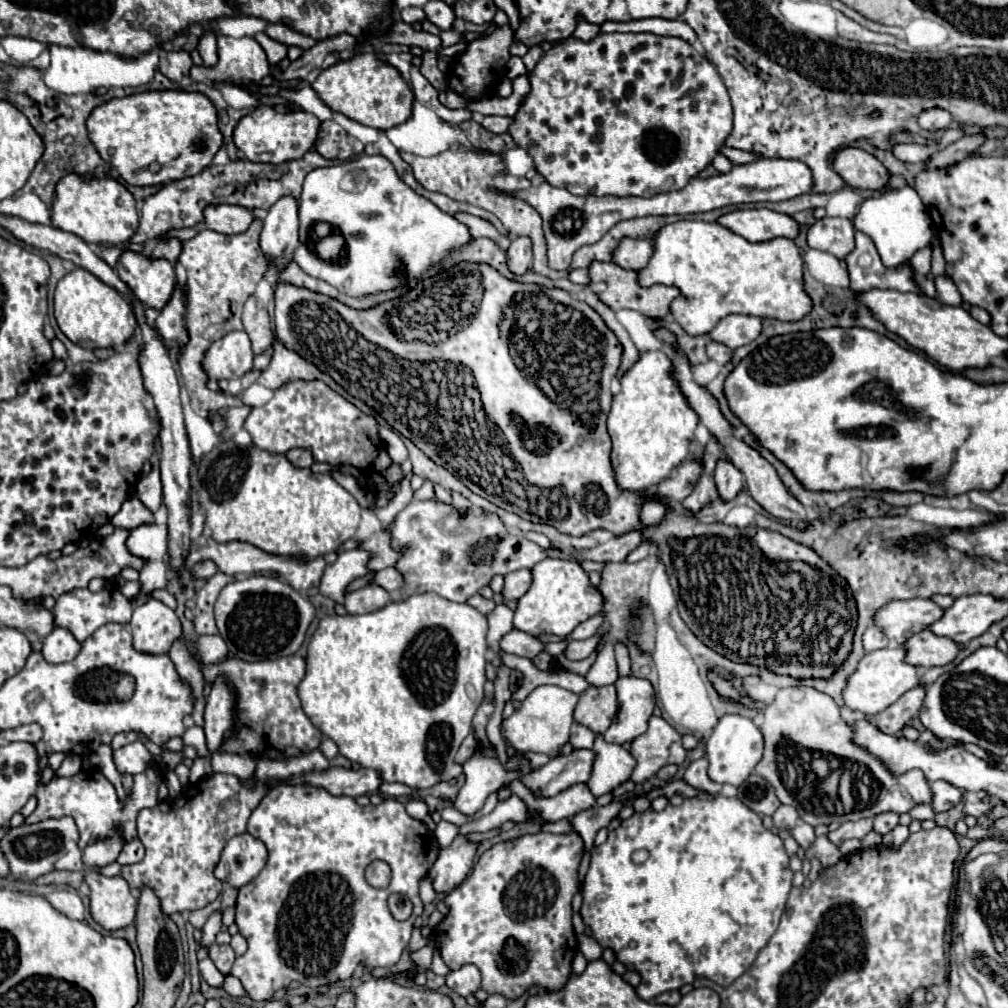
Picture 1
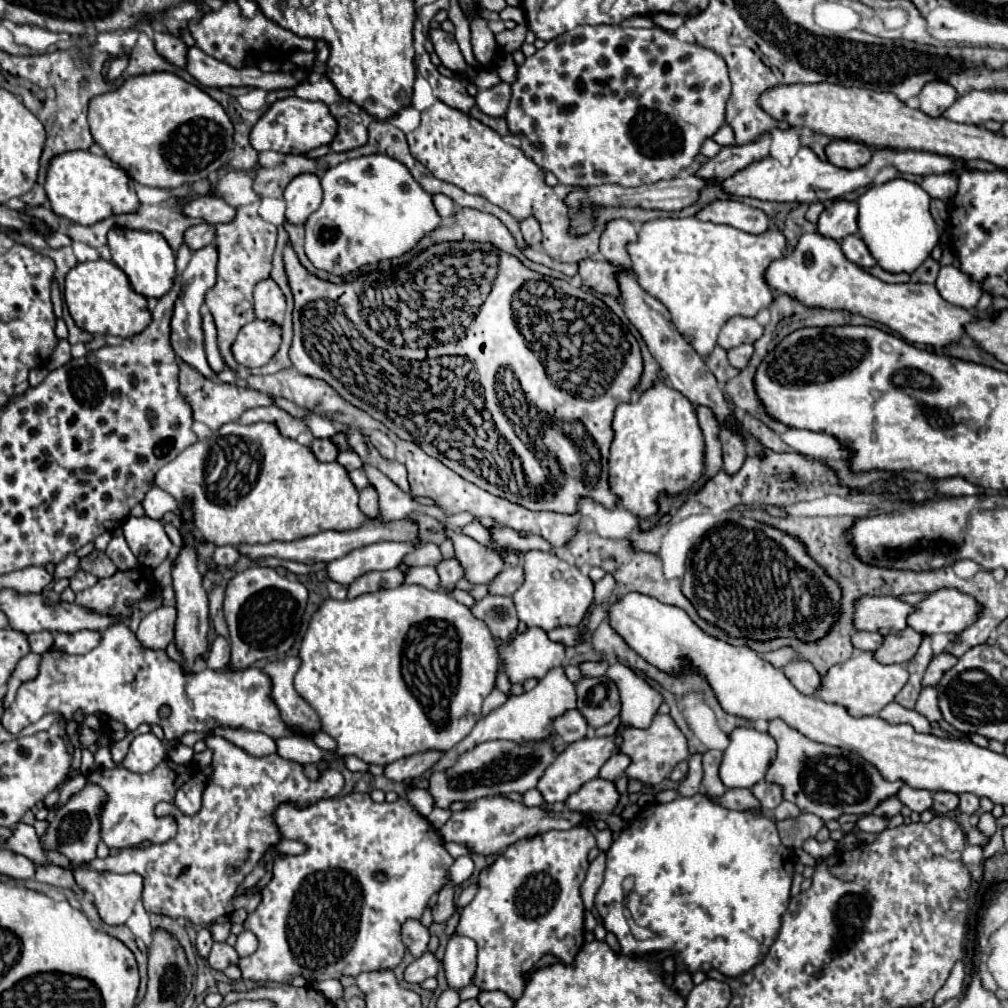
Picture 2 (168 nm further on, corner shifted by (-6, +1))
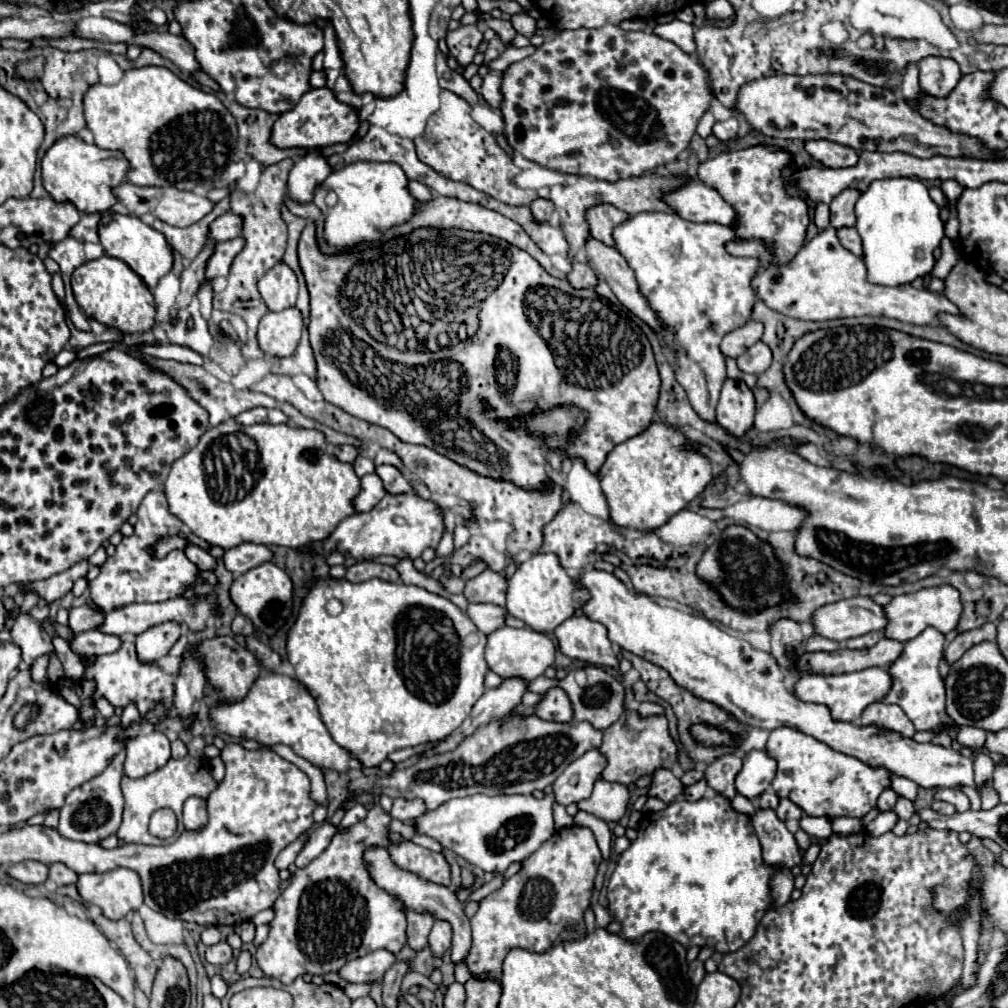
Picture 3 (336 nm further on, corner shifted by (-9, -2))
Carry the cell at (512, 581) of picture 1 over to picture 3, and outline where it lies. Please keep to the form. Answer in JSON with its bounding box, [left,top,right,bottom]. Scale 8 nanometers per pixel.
[463,570,507,606]

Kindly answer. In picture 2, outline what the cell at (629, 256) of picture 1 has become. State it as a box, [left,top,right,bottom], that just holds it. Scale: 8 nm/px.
[600,219,636,267]

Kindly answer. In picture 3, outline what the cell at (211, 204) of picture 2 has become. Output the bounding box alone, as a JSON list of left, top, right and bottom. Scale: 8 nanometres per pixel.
[113,184,213,226]

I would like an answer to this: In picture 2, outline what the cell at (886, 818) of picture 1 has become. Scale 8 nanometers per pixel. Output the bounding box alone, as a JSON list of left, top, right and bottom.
[872,797,902,819]

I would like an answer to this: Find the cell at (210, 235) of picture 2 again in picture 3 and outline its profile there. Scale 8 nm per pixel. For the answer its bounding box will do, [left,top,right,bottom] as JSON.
[207,212,241,242]

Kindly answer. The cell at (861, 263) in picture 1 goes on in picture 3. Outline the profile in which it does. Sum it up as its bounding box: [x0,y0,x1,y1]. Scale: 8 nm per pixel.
[837,228,863,258]

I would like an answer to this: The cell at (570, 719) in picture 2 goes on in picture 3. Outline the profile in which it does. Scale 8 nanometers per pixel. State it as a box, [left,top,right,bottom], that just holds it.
[537,688,573,722]

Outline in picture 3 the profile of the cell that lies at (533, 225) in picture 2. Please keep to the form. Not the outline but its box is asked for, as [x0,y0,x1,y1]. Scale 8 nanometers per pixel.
[531,198,553,222]

